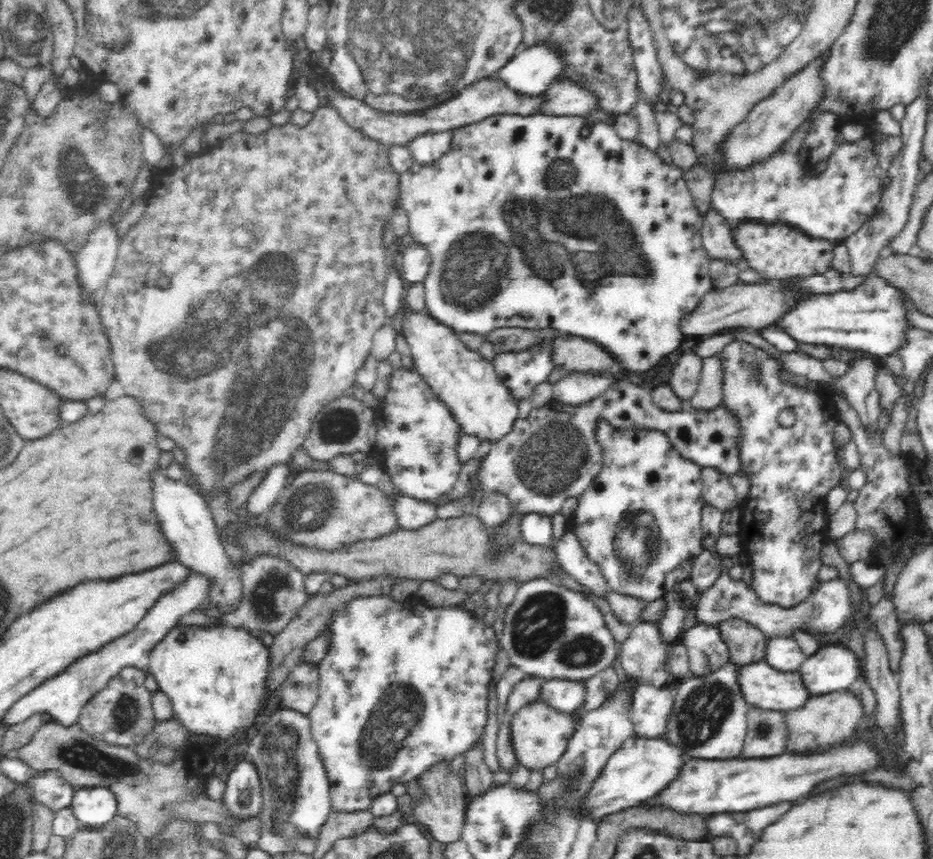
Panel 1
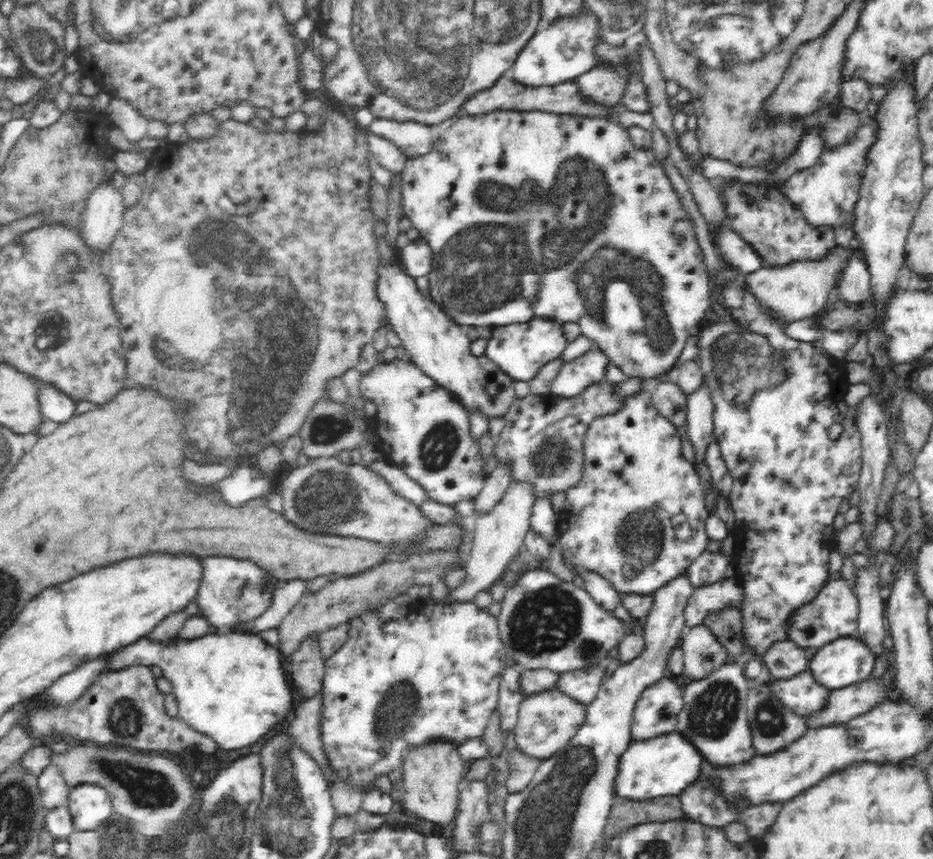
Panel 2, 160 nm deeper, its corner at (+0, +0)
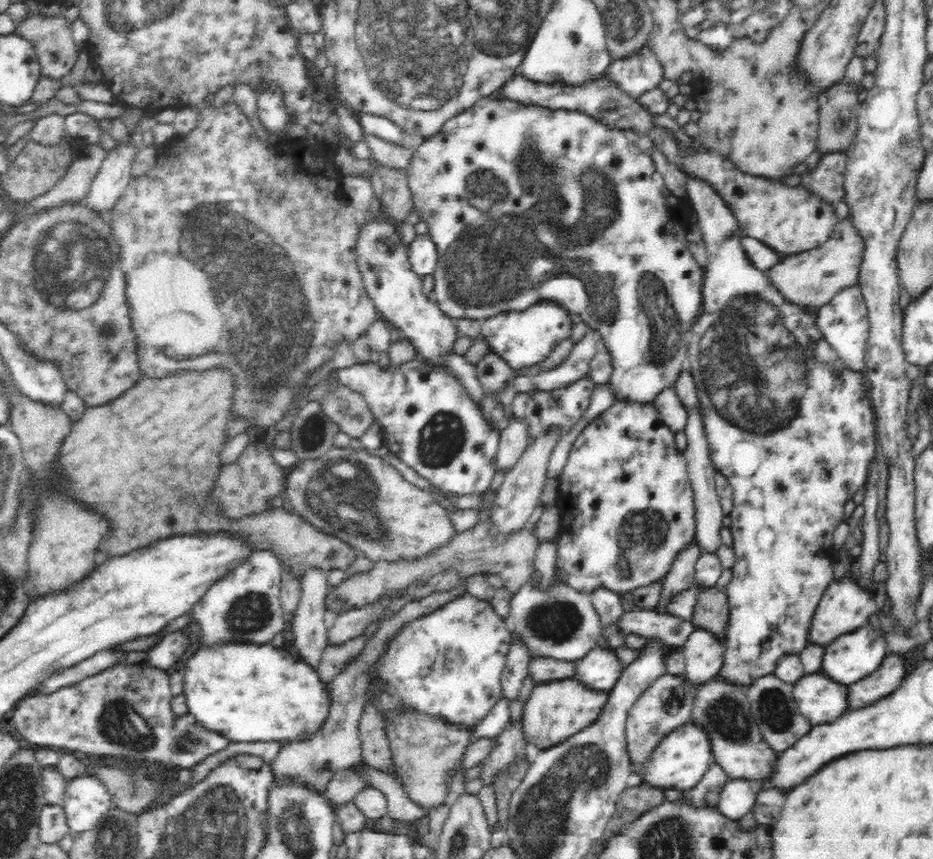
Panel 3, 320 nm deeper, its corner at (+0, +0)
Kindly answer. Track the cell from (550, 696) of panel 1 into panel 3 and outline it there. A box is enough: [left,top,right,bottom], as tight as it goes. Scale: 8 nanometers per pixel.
[573,647,622,692]

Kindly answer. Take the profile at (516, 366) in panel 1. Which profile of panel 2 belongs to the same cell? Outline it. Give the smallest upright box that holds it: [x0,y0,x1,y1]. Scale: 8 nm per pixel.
[485,318,568,382]

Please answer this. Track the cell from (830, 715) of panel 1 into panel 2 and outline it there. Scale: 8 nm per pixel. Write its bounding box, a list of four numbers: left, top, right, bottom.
[803,678,886,730]

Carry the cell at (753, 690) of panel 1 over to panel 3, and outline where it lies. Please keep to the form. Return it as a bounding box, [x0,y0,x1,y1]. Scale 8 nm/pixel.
[791,672,847,726]

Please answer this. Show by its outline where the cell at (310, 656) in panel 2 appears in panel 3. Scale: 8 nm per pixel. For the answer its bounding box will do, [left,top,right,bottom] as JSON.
[292,570,328,671]

